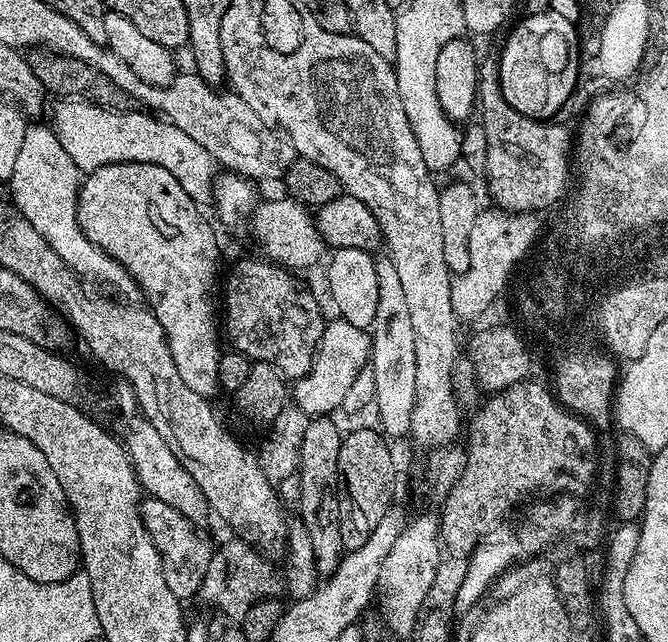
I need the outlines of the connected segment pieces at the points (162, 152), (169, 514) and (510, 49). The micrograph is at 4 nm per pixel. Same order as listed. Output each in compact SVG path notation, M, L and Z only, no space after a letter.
M61 99L57 104L60 105L52 112L50 126L56 131L58 142L62 142L62 150L70 154L81 173L87 174L118 162L146 162L170 170L170 174L178 178L182 190L186 190L197 204L204 206L211 201L218 165L209 152L202 150L190 134L178 130L178 126L144 110L102 110L102 106L94 106L85 100Z
M145 495L140 502L140 517L146 526L146 534L150 534L150 542L154 542L154 550L162 562L162 574L166 578L166 586L174 593L174 598L182 602L195 597L199 593L202 582L206 578L206 570L210 566L210 558L214 551L204 536L199 536L197 525L191 524L174 506L166 506L162 498Z
M548 9L544 12L533 12L525 15L525 19L520 21L511 32L510 36L507 38L502 54L499 53L498 59L500 61L500 89L503 92L503 97L506 98L506 102L510 106L514 107L514 110L517 110L524 117L530 117L534 120L547 120L553 117L555 112L557 112L566 101L572 97L574 89L577 87L579 80L578 79L578 70L581 71L582 68L582 58L580 60L580 50L578 48L578 32L575 27L575 21L572 21L568 18L565 18L551 9Z

